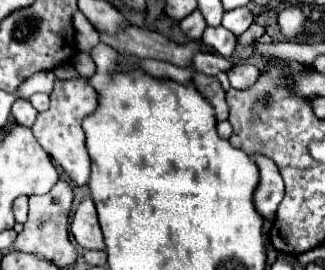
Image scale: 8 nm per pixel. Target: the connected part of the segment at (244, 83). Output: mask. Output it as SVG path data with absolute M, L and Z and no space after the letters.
M238 63L232 71L228 71L228 79L234 89L248 89L254 85L254 81L258 81L258 77L260 69L250 63Z

